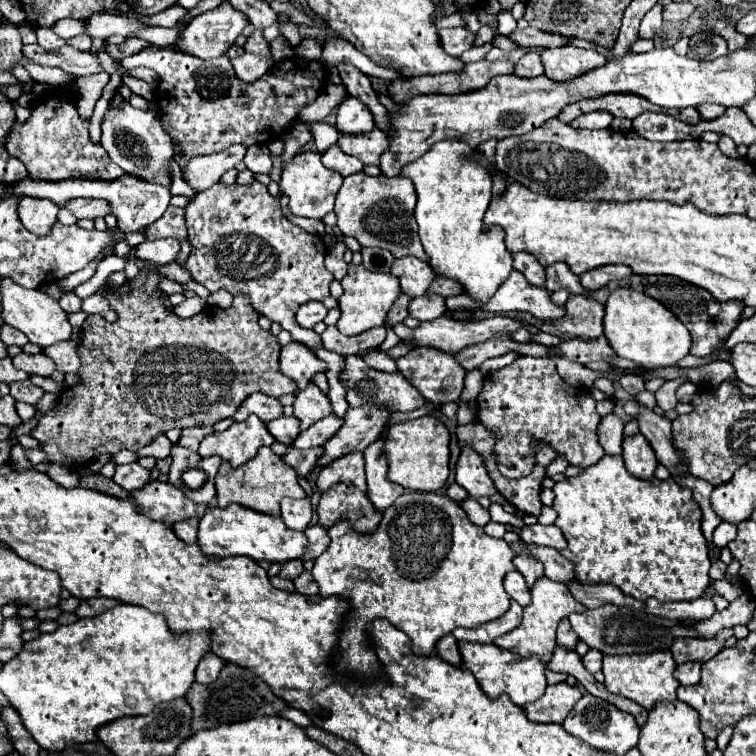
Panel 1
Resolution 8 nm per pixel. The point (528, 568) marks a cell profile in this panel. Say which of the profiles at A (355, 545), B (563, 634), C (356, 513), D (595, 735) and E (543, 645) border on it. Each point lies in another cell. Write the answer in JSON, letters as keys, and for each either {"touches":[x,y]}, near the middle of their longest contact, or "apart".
{"A":{"touches":[512,562]},"B":"apart","C":"apart","D":"apart","E":{"touches":[536,580]}}

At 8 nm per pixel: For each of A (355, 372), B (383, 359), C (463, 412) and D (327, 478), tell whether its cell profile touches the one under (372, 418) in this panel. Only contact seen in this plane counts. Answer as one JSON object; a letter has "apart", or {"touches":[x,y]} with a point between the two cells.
{"A":{"touches":[372,406]},"B":"apart","C":"apart","D":{"touches":[342,455]}}

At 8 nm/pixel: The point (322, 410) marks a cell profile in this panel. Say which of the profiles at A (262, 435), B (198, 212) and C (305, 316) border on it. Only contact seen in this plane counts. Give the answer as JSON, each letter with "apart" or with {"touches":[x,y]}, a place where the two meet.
{"A":"apart","B":{"touches":[330,403]},"C":"apart"}

